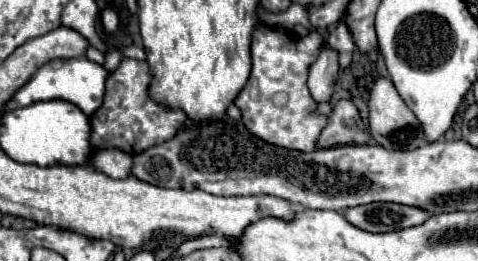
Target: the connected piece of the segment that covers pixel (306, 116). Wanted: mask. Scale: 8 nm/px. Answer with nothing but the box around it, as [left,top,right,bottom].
[234,25,328,151]

